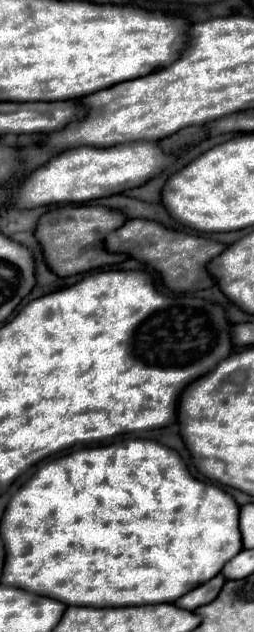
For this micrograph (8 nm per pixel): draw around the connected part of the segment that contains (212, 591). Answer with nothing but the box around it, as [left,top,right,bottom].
[175,573,227,611]

